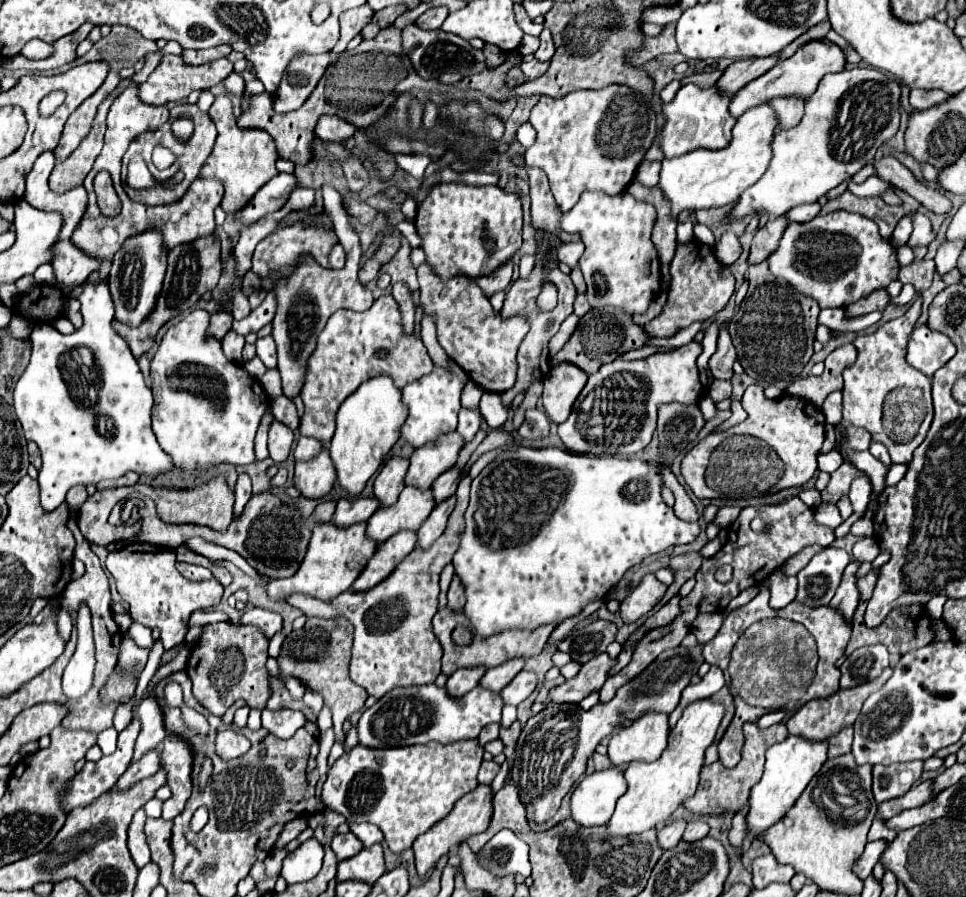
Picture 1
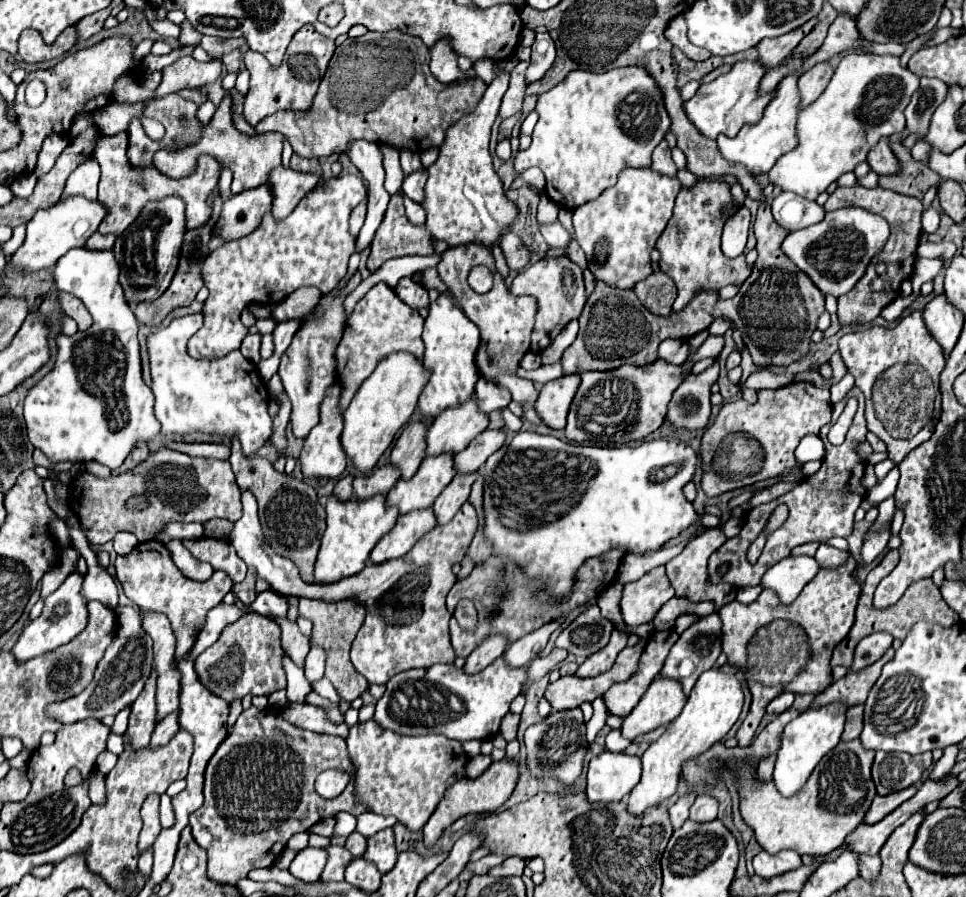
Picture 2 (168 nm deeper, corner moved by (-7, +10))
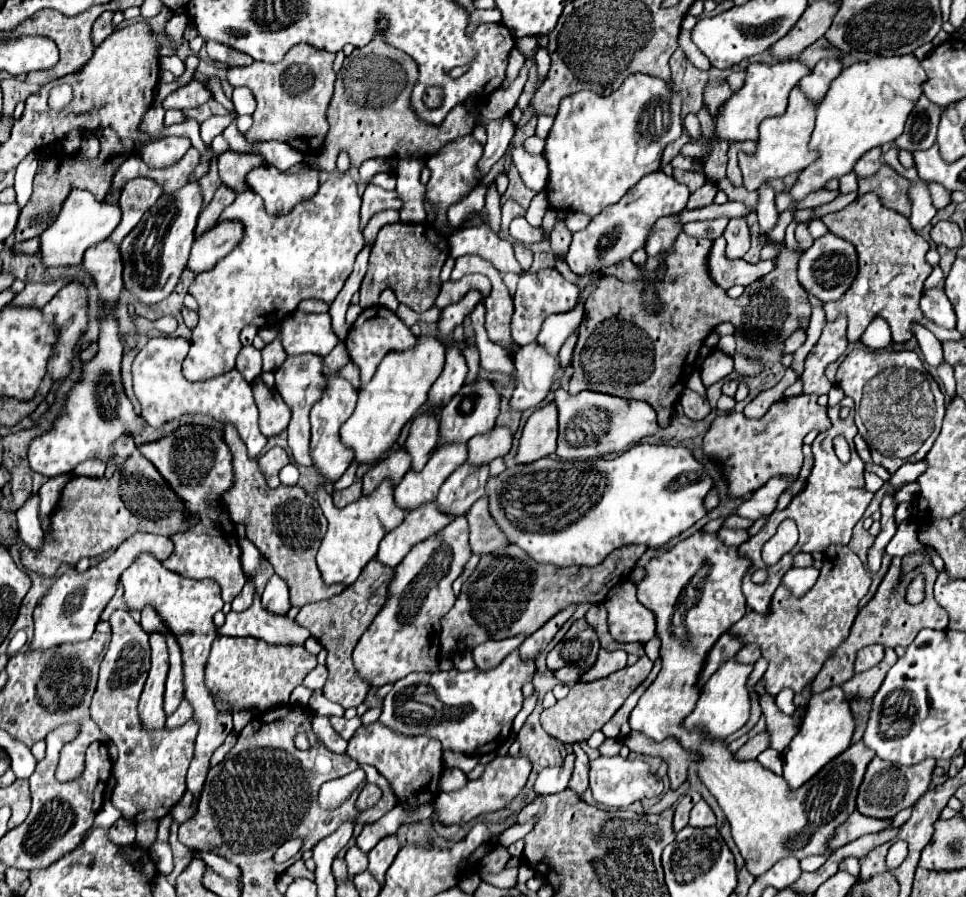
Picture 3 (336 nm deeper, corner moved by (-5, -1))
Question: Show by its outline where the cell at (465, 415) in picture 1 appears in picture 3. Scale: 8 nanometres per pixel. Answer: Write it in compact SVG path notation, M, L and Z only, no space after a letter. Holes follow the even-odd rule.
M529 343L517 351L515 365L519 365L519 383L509 399L509 409L525 411L537 407L559 371L559 357L551 357L539 343Z

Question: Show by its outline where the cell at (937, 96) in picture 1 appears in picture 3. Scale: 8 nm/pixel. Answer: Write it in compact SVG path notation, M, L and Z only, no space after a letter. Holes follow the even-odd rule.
M921 95L907 117L903 135L895 139L895 145L907 151L929 149L935 143L939 117L941 117L941 107L937 107L925 95Z

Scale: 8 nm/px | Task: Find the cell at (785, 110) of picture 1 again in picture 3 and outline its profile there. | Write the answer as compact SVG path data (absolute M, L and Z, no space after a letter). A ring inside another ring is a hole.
M821 59L815 65L815 69L799 81L799 87L807 99L811 99L813 103L819 103L829 91L829 83L841 73L841 69L843 65L839 59Z

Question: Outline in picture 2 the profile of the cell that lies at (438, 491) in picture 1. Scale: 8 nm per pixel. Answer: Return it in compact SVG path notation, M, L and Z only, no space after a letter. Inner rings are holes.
M485 430L481 436L475 436L465 450L455 454L455 468L459 474L477 472L485 460L505 444L503 430Z

